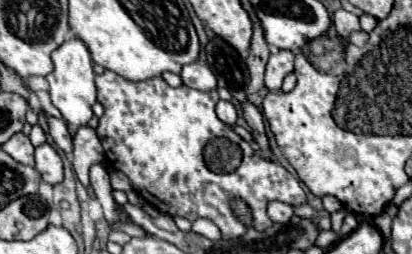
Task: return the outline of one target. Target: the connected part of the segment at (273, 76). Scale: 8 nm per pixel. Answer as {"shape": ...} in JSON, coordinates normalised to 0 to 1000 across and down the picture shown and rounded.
{"shape":[[[665,201],[646,256],[646,343],[670,358],[684,343],[684,311],[714,280],[714,209],[709,201]]]}

